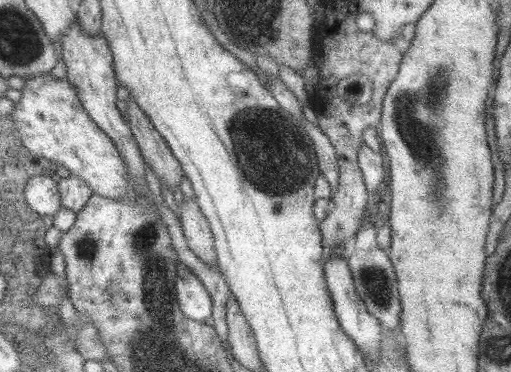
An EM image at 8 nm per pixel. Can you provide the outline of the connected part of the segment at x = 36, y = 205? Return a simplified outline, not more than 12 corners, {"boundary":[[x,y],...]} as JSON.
{"boundary":[[35,175],[26,200],[42,216],[61,210],[56,177]]}

